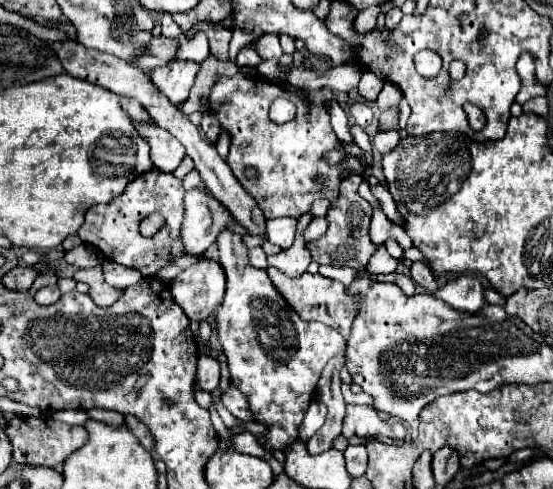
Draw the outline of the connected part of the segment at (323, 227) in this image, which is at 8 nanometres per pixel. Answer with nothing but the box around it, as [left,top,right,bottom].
[303,217,327,243]

